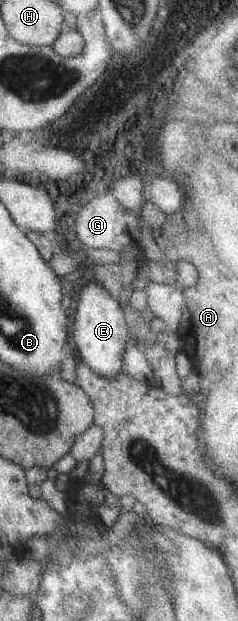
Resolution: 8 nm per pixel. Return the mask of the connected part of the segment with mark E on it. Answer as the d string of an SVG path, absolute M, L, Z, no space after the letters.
M90 283L82 287L79 293L79 301L77 303L77 313L75 313L75 321L71 325L71 335L73 341L79 351L79 356L85 364L87 364L95 373L101 377L111 379L114 375L123 371L123 354L127 344L132 340L127 339L128 321L127 315L124 314L124 308L119 299L114 298L103 286L99 283Z

